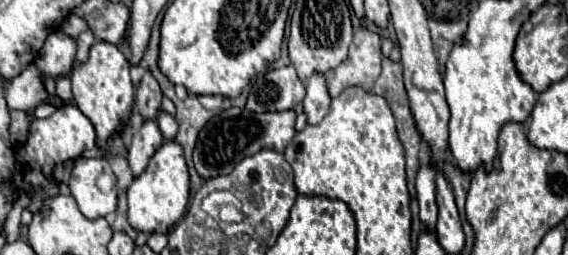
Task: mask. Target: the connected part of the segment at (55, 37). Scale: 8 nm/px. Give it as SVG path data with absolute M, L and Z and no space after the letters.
M63 30L51 32L35 60L41 76L63 76L67 74L73 64L75 64L75 56L77 56L77 38L67 36Z

